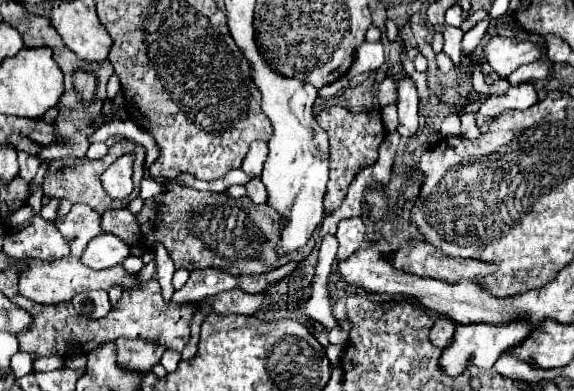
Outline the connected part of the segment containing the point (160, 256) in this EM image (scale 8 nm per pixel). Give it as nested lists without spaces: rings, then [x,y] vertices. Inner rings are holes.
[[[156,244],[154,246],[155,262],[156,262],[156,274],[155,278],[160,282],[162,286],[162,296],[164,296],[164,302],[170,304],[172,302],[172,294],[174,294],[174,288],[172,288],[172,274],[174,274],[174,262],[170,260],[166,248],[162,244]]]

